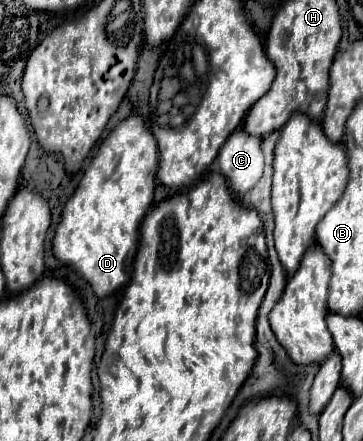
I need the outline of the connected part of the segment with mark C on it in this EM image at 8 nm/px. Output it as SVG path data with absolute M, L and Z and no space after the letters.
M236 129L218 153L220 171L236 195L250 191L262 177L264 155L260 143L262 139L250 137L242 129Z

